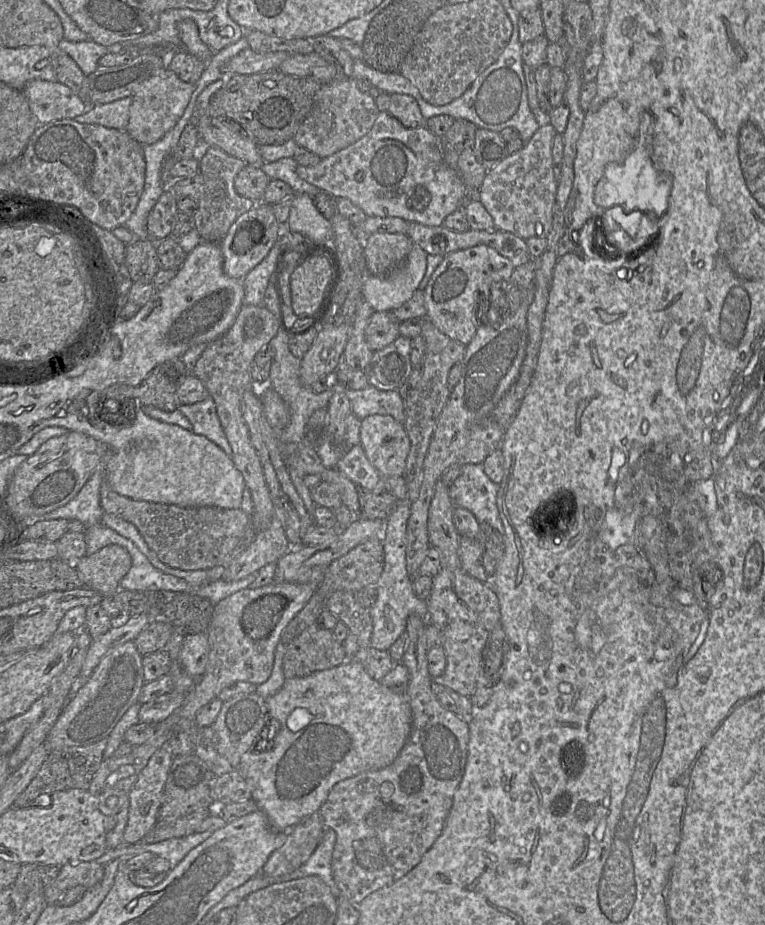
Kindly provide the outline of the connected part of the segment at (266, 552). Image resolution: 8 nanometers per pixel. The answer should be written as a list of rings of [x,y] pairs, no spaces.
[[[275,516],[268,528],[257,533],[253,542],[226,567],[221,579],[240,580],[258,572],[268,563],[276,563],[292,548],[286,532]]]

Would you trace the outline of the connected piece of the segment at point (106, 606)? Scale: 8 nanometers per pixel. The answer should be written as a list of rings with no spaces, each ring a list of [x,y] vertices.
[[[108,545],[91,555],[84,555],[73,562],[84,587],[97,591],[102,596],[100,606],[112,621],[112,627],[126,623],[129,615],[123,614],[121,604],[114,595],[120,590],[120,580],[131,567],[131,556],[119,545]]]

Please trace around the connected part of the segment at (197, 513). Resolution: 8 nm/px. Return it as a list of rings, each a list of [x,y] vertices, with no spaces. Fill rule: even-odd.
[[[106,478],[101,483],[99,497],[105,513],[134,524],[162,562],[181,570],[211,569],[226,564],[251,522],[241,508],[181,507],[134,500],[116,493]]]

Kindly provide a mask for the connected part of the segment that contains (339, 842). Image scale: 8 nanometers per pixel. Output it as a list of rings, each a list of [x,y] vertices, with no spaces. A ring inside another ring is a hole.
[[[426,633],[421,635],[413,635],[413,637],[408,637],[406,644],[405,653],[402,659],[402,663],[407,667],[409,672],[409,682],[405,690],[405,696],[408,700],[409,706],[412,712],[412,725],[411,731],[407,742],[400,751],[397,758],[393,763],[385,768],[379,770],[371,770],[362,772],[351,778],[347,778],[339,783],[337,783],[329,792],[329,795],[319,810],[326,829],[333,829],[336,832],[336,844],[332,856],[332,874],[337,888],[340,890],[350,902],[358,905],[371,893],[391,885],[404,875],[406,875],[412,868],[414,868],[422,859],[423,855],[431,848],[436,839],[442,833],[445,822],[453,805],[453,798],[458,786],[462,780],[467,754],[468,754],[468,744],[470,739],[469,731],[469,719],[462,719],[452,713],[451,711],[445,709],[433,692],[433,680],[428,672],[428,661],[427,661],[427,642]]]

